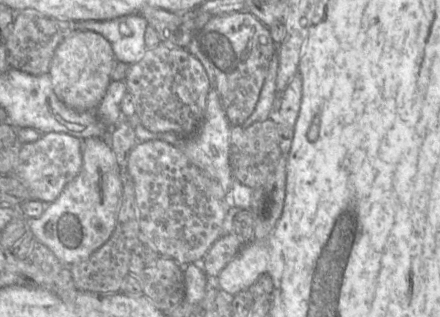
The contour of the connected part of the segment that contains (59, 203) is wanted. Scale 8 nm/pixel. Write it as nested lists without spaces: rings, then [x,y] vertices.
[[[89,137],[82,141],[83,163],[78,175],[54,202],[47,204],[39,218],[27,219],[28,233],[46,245],[69,268],[87,259],[109,240],[116,227],[123,196],[121,168],[111,145],[102,137]]]

